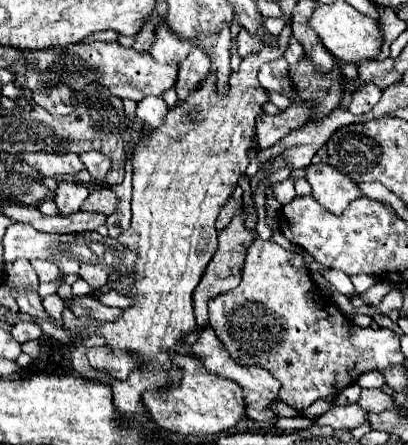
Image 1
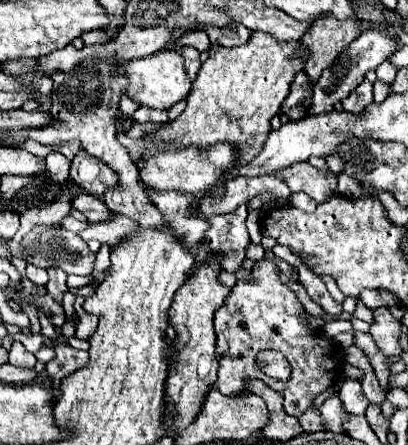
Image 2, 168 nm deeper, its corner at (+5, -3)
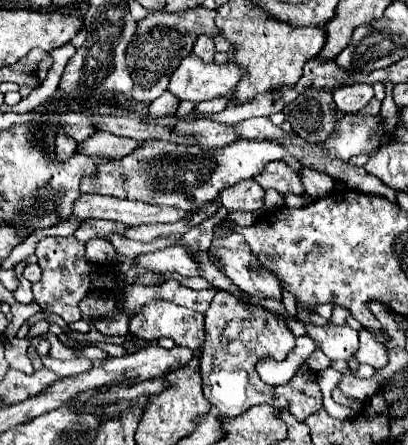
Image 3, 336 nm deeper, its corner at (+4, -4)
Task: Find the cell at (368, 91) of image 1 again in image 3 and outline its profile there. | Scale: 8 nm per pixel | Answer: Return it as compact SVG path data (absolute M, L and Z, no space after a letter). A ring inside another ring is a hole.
M354 83L350 87L336 89L332 93L336 107L342 113L358 113L362 107L368 105L368 101L374 97L374 89L368 83Z

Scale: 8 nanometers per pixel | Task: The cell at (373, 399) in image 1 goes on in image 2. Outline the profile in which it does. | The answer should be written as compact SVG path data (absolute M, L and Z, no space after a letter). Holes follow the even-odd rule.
M347 380L345 386L339 390L339 398L345 404L347 412L355 414L355 416L365 414L367 406L369 406L365 394L361 392L361 382L357 382L357 380Z

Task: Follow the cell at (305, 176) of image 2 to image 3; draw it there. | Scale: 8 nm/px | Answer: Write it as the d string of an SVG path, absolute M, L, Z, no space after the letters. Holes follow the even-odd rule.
M284 161L268 163L268 167L264 167L264 171L260 175L256 175L254 181L258 181L264 189L276 189L280 195L286 195L286 193L302 195L304 193L300 173L294 171Z

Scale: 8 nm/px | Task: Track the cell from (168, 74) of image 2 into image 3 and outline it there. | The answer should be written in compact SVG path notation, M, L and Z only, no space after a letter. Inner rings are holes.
M196 55L182 59L180 67L170 75L168 91L178 99L192 103L224 97L240 81L240 67L232 63L204 63Z

